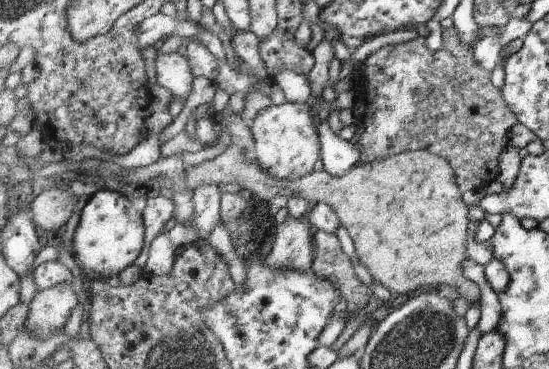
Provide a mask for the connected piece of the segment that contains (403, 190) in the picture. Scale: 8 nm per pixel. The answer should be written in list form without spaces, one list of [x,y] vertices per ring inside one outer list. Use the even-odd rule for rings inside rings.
[[[244,93],[230,96],[229,114],[222,117],[224,126],[231,136],[231,142],[221,154],[212,154],[201,165],[186,168],[188,187],[193,190],[203,185],[238,185],[253,193],[253,202],[269,201],[274,195],[287,198],[304,199],[318,205],[330,207],[338,217],[340,224],[348,231],[349,237],[357,250],[361,264],[369,268],[376,284],[382,284],[389,290],[395,301],[405,299],[409,292],[425,286],[436,286],[437,289],[451,286],[451,274],[463,271],[463,262],[469,262],[467,240],[475,230],[473,210],[463,201],[464,191],[457,183],[455,168],[443,156],[433,154],[432,150],[418,149],[404,151],[399,155],[380,160],[361,163],[353,166],[341,177],[330,176],[320,167],[308,176],[287,181],[279,180],[261,171],[258,166],[254,141],[250,132],[249,121],[243,119],[245,112]]]

